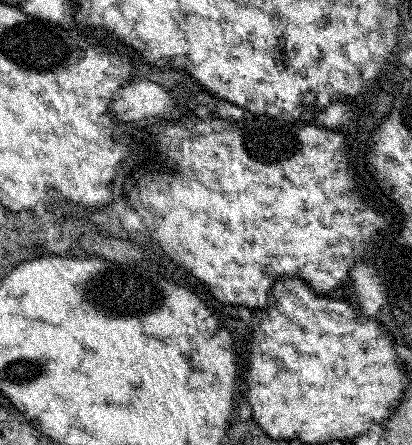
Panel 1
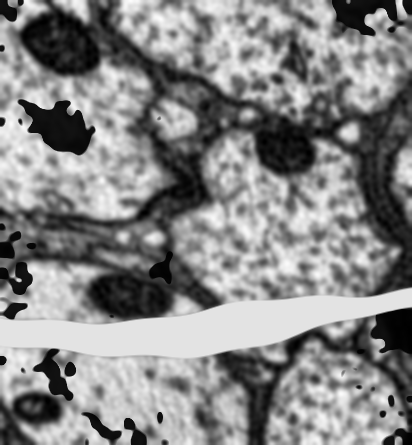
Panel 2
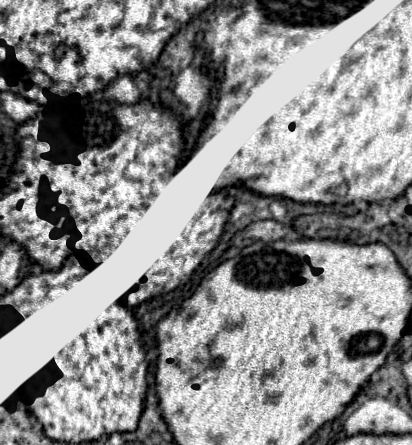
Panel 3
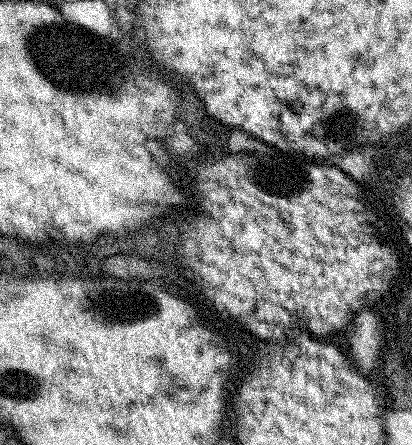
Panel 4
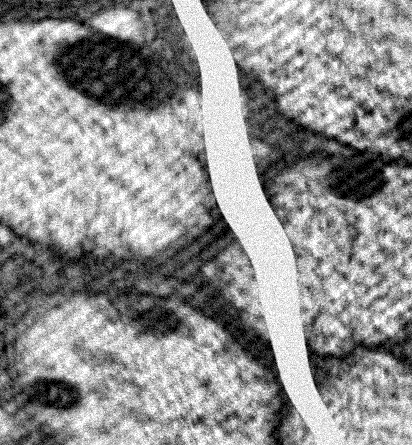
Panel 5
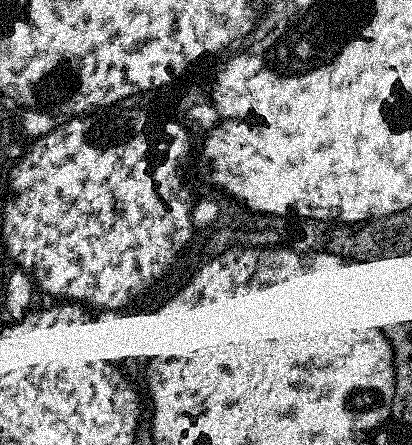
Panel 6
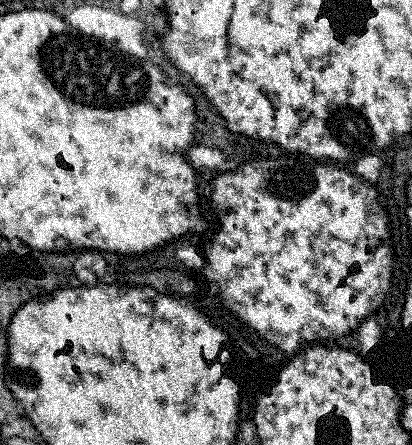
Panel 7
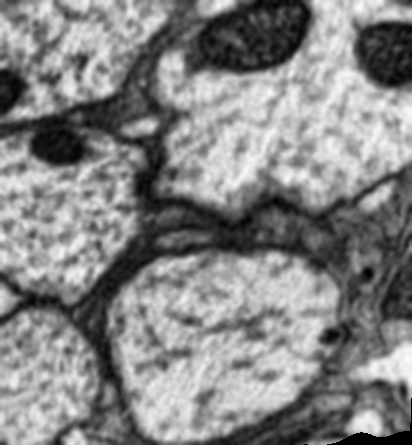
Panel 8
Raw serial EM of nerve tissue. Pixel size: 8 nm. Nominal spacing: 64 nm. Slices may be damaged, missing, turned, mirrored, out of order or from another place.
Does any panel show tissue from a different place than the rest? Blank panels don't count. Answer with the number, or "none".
none

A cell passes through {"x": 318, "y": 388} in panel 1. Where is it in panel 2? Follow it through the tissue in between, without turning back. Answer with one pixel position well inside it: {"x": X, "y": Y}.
{"x": 328, "y": 421}

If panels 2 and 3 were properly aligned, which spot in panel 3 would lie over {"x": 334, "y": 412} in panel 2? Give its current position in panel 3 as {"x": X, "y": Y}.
{"x": 88, "y": 362}

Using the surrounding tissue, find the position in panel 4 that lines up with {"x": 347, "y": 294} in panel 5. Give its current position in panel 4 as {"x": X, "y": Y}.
{"x": 292, "y": 284}

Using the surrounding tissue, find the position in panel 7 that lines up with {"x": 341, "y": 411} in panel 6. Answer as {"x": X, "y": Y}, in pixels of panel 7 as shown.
{"x": 45, "y": 392}

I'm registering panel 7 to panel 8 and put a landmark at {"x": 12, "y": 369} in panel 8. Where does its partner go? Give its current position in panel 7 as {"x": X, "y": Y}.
{"x": 358, "y": 405}

